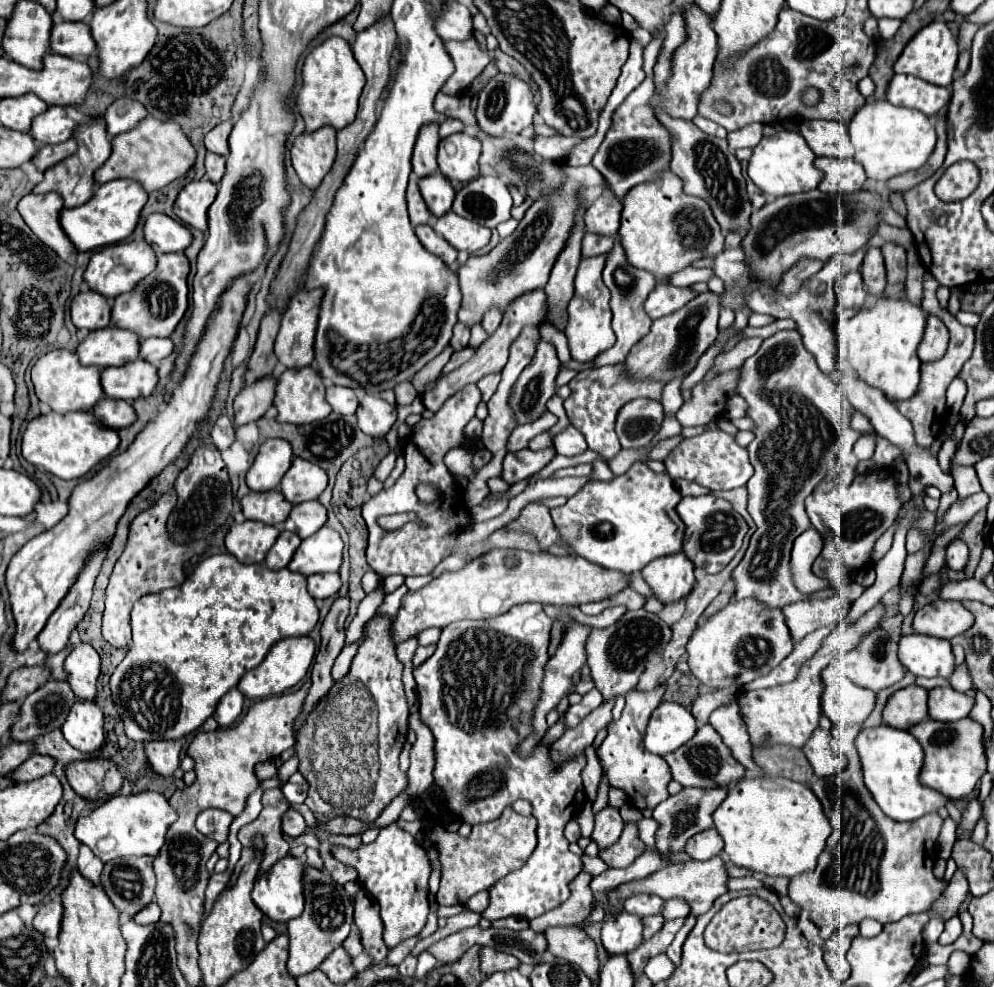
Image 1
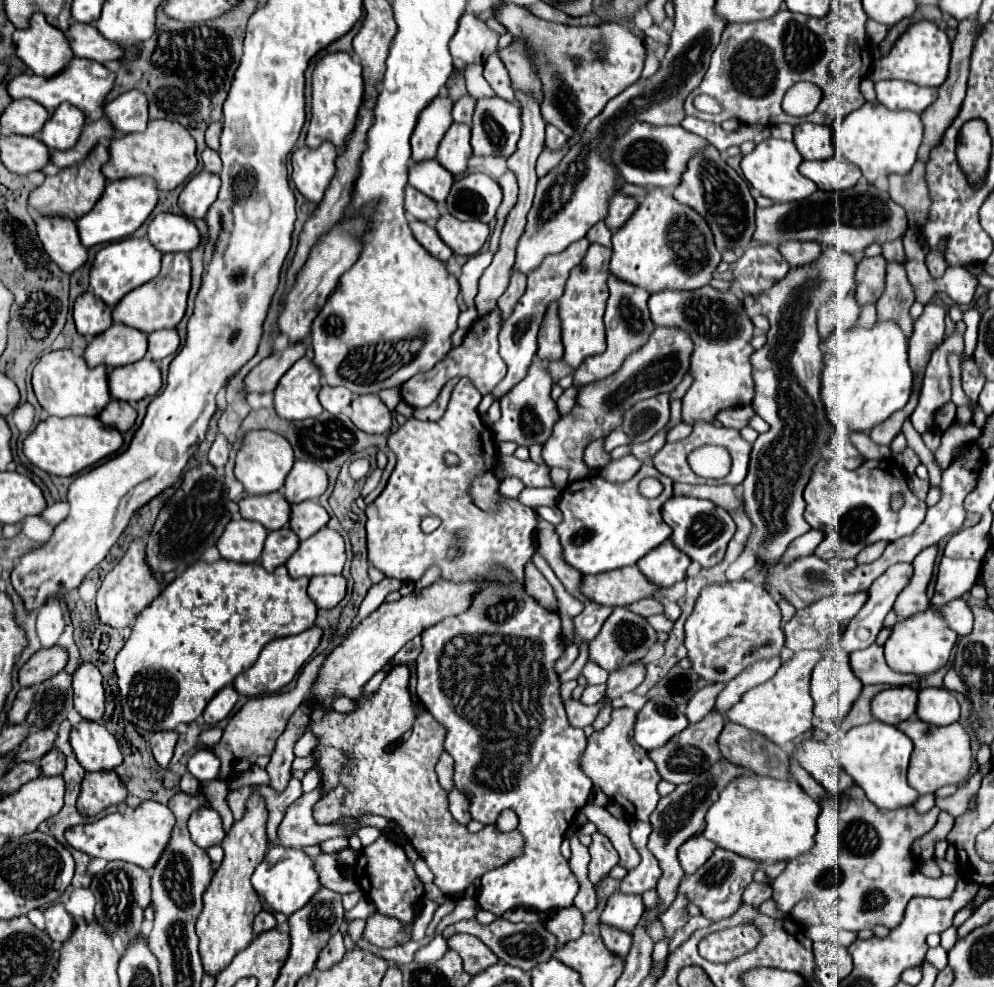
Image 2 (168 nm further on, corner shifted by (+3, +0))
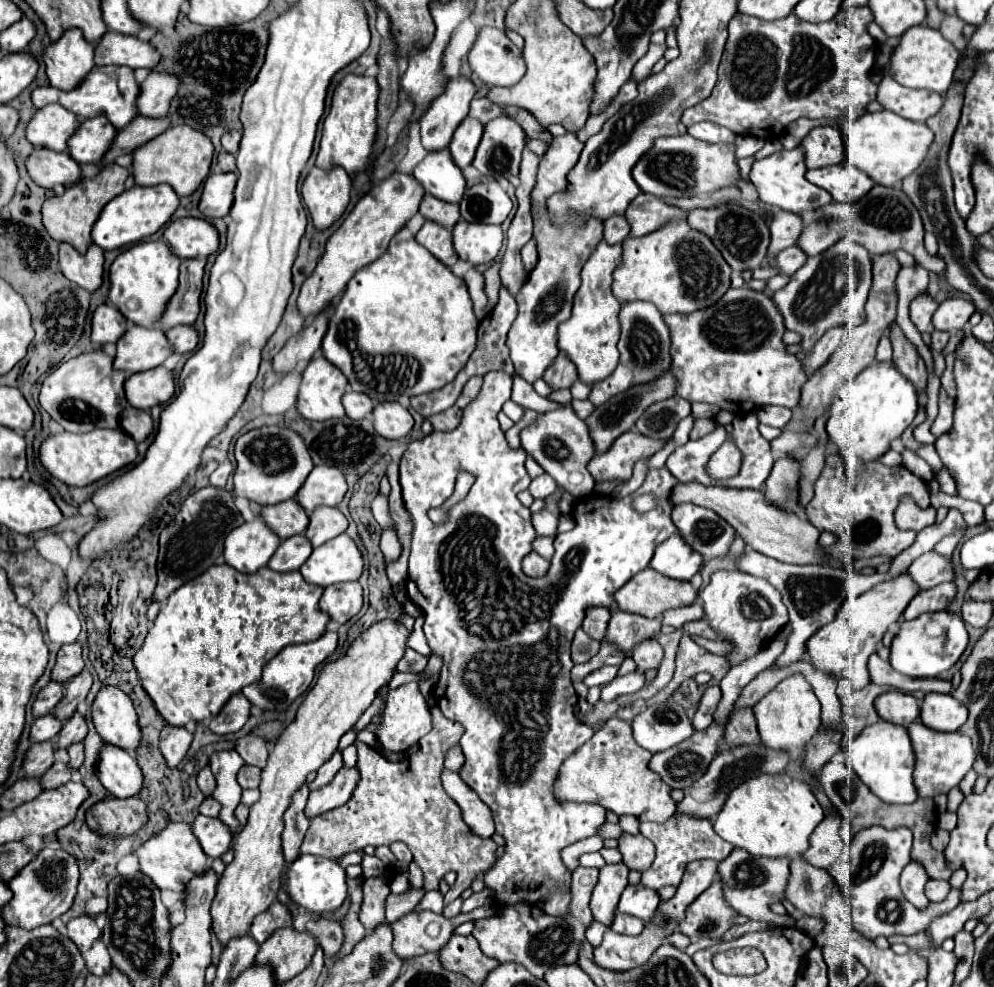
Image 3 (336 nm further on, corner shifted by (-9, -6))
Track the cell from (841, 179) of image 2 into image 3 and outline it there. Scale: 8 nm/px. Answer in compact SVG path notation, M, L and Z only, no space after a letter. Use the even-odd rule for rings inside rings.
M842 161L832 167L810 169L806 173L806 179L826 189L832 195L832 199L840 203L858 201L874 185L874 181L866 173L862 173L854 165L848 165L848 161Z

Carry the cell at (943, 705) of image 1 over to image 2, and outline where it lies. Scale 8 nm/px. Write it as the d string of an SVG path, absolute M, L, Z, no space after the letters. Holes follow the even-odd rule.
M926 687L918 693L918 719L930 725L950 725L960 717L960 705L956 695L944 687Z

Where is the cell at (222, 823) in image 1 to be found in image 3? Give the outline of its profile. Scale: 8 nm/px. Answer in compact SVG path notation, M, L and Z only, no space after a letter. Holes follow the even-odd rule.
M198 815L194 825L192 825L194 835L198 837L204 853L208 857L220 857L222 853L226 853L232 845L232 831L214 817L206 817L206 815Z

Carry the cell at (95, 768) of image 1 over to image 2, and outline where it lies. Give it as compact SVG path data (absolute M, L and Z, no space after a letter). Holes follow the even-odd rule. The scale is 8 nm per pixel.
M116 771L86 773L82 793L78 797L78 811L84 817L96 817L104 809L118 805L126 799L126 787Z

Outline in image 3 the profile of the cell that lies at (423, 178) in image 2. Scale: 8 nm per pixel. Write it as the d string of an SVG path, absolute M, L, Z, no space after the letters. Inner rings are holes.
M448 149L440 153L428 153L424 161L414 167L414 177L426 193L448 203L460 203L466 189L464 175L452 161Z

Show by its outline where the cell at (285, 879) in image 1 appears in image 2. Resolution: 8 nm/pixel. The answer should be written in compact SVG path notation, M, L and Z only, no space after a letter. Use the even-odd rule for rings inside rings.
M274 847L266 853L266 857L252 875L252 885L272 911L280 911L284 915L292 915L294 911L302 909L322 889L320 877L314 869L314 859L308 857L302 849L288 847Z

